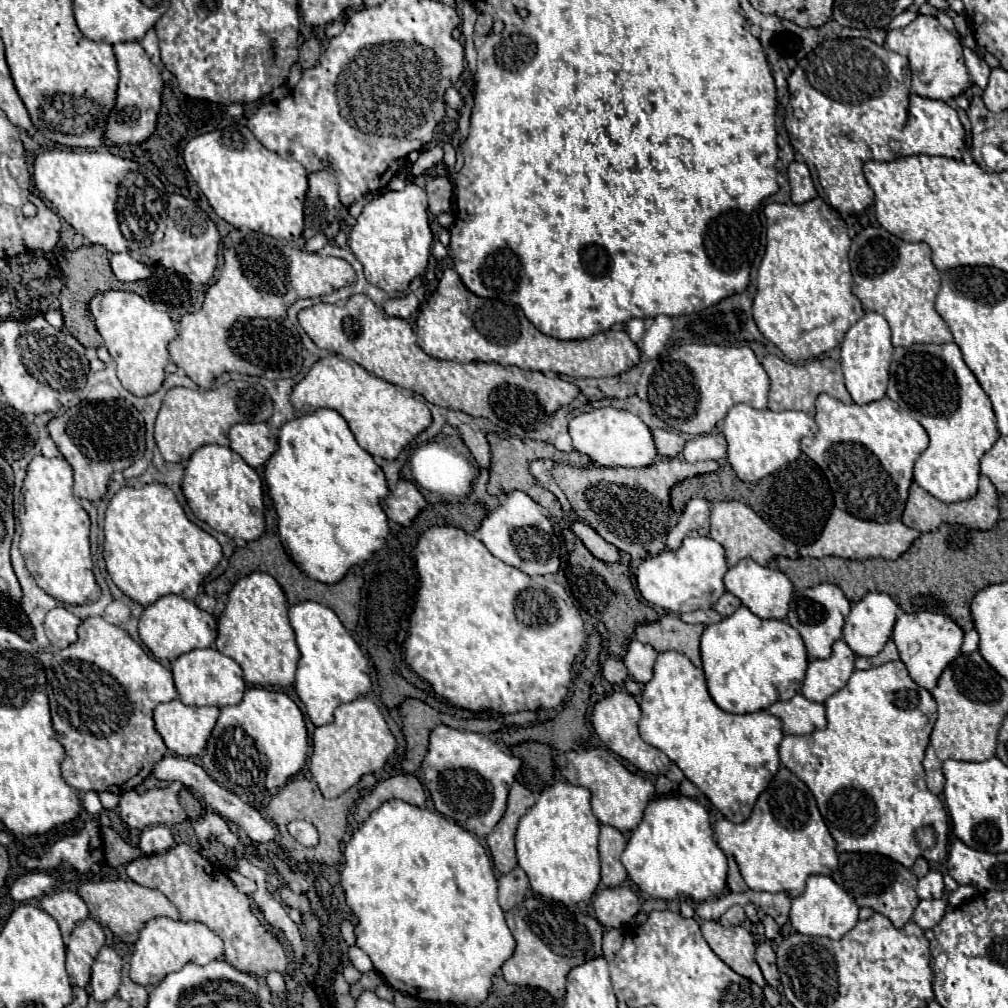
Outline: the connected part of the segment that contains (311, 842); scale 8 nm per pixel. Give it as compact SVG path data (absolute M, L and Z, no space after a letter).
M294 820L288 824L287 829L302 846L316 846L318 844L318 830L306 821Z

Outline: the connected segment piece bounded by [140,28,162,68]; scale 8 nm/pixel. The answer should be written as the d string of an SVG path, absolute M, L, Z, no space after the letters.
M152 28L146 33L146 36L144 36L140 43L150 60L152 60L152 63L162 68L160 50L158 50L158 38L156 38L156 35L155 29Z

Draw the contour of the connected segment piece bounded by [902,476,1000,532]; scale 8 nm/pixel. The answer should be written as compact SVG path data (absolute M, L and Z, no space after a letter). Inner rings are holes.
M980 476L980 488L978 494L970 500L956 502L956 504L944 504L936 500L932 494L922 490L916 482L910 486L910 498L902 514L902 522L918 532L932 532L940 524L962 524L966 528L976 528L976 530L992 530L992 526L998 522L1000 512L998 512L998 490L990 482L990 478Z

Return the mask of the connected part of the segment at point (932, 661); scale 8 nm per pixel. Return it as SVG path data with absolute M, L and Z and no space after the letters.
M912 612L912 614L902 614L898 618L898 622L894 626L892 640L896 642L898 652L900 652L900 660L906 664L912 680L918 686L932 692L934 686L938 684L938 678L940 678L942 670L956 656L960 656L964 632L950 616L932 614L932 612Z

